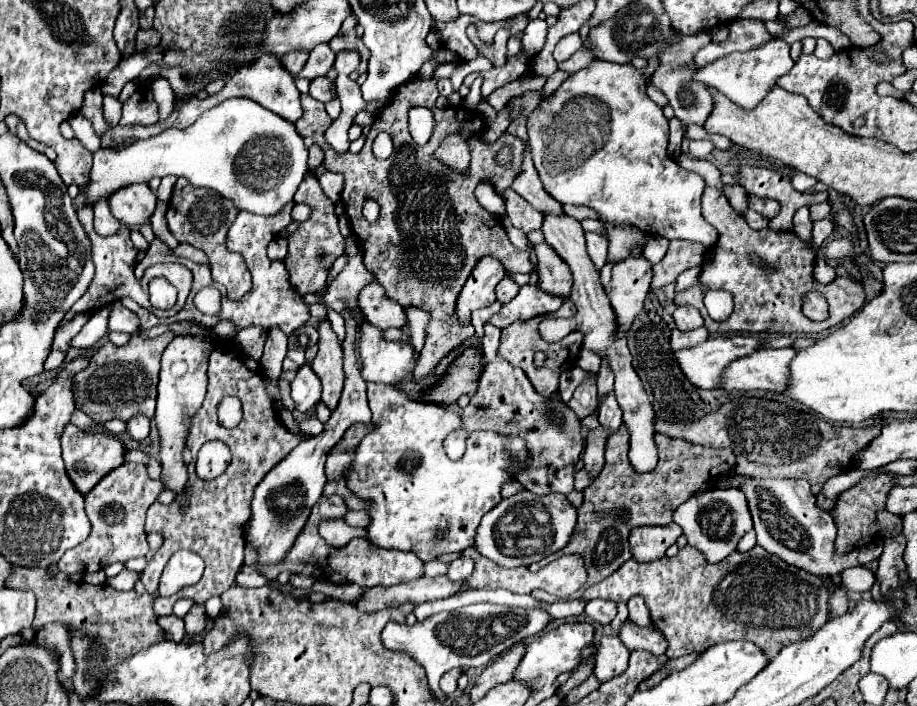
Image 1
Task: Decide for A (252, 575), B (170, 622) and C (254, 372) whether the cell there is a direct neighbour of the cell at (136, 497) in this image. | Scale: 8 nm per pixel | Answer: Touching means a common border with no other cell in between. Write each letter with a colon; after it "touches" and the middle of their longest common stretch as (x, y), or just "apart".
A: apart
B: apart
C: touches (145, 518)

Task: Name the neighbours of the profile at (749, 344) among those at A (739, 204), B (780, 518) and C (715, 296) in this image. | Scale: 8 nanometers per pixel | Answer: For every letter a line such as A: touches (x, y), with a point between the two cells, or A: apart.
A: apart
B: apart
C: apart

